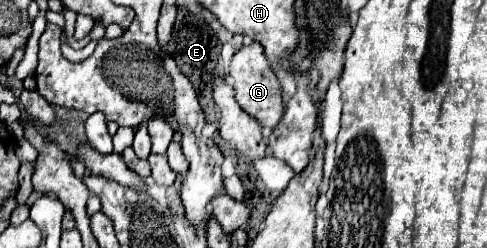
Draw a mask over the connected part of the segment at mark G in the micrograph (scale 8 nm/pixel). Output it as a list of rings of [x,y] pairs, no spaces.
[[[252,42],[250,46],[242,46],[230,62],[230,80],[236,92],[236,102],[242,106],[242,110],[246,110],[250,116],[254,116],[262,126],[274,128],[284,112],[284,104],[282,104],[282,92],[280,92],[280,82],[274,76],[264,50],[258,42]]]

